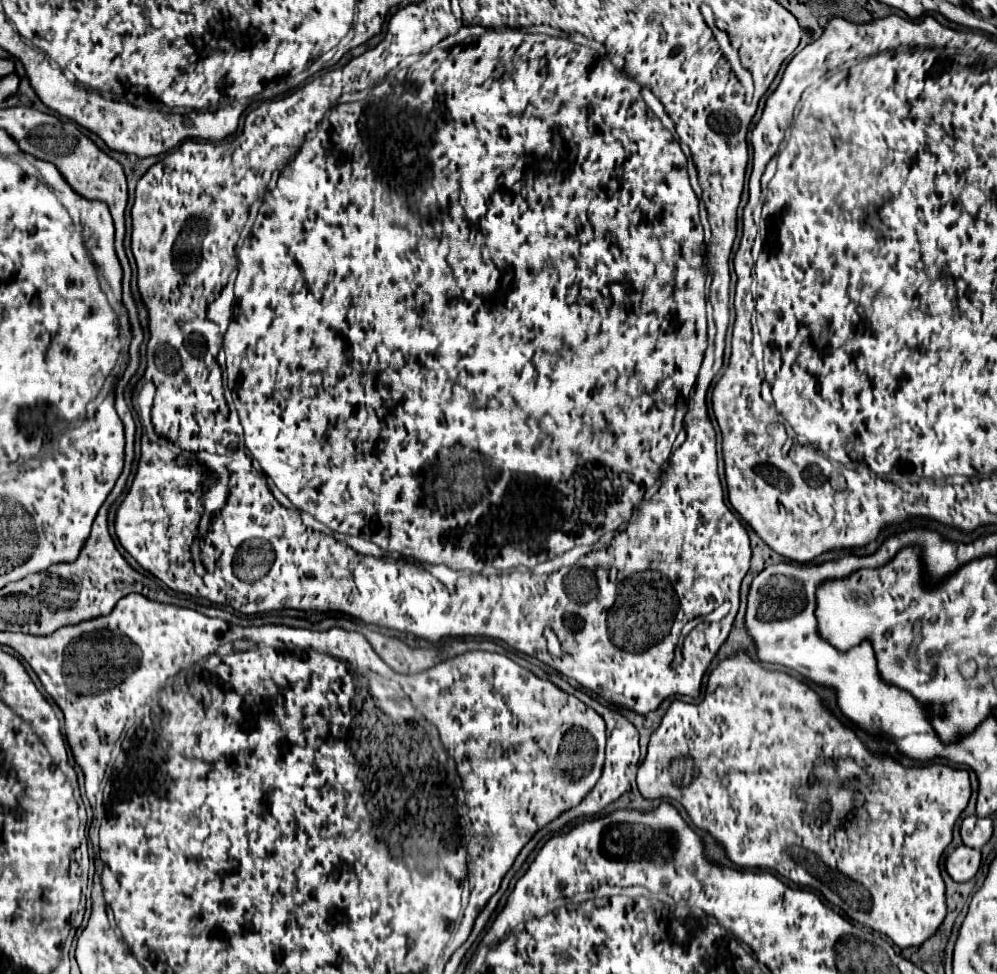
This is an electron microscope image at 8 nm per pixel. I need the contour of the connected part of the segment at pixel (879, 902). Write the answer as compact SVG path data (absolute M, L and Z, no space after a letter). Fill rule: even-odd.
M739 649L737 653L719 661L709 675L707 691L701 703L685 703L679 699L671 701L661 725L651 735L649 753L637 773L637 787L643 799L673 799L681 803L695 827L705 829L721 843L731 863L741 867L773 869L801 887L819 891L827 901L841 907L851 919L871 927L873 931L885 933L901 949L923 945L931 935L935 935L947 915L945 883L941 877L939 859L953 839L953 827L959 815L969 803L969 771L941 763L905 767L890 756L871 755L859 737L855 736L855 729L841 725L831 709L823 705L821 697L805 681L799 681L787 673L763 669L761 663L755 661L747 651ZM849 757L865 767L877 785L881 781L881 787L873 787L871 791L859 789L856 792L855 810L867 810L871 815L867 831L849 833L849 839L843 843L829 843L817 831L817 823L811 823L809 829L805 825L805 821L810 823L815 820L815 807L823 800L831 803L830 821L834 822L839 814L845 814L854 819L855 830L866 828L865 818L859 818L860 813L854 812L854 793L848 791L848 797L840 797L836 786L837 768L829 768ZM813 771L815 775L820 774L818 776L822 776L826 784L822 784L818 792L811 790L803 795L802 790L798 790L799 798L807 804L805 821L801 821L805 803L795 797L795 787L809 783L809 779L813 779ZM853 887L865 889L871 901L865 903L863 897L853 897Z

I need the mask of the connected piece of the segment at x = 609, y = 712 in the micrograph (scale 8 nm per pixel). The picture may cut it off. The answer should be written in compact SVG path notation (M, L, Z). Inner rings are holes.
M571 691L573 695L577 695L583 703L587 703L589 707L593 707L603 719L605 719L605 723L607 723L607 759L605 759L605 767L603 767L603 775L601 775L601 779L597 781L597 785L595 785L595 789L583 799L583 803L579 805L579 807L575 807L575 809L571 809L569 813L565 813L565 815L561 815L559 819L555 819L551 825L547 825L537 837L541 839L543 835L547 835L547 833L553 833L553 831L559 831L561 827L565 827L567 823L571 823L573 819L577 819L577 817L583 817L583 815L595 815L595 813L599 813L599 811L603 811L609 803L613 803L613 801L617 801L627 789L629 789L629 769L633 767L633 765L637 765L639 763L639 733L637 733L637 729L635 729L635 725L621 713L621 711L617 711L617 709L611 709L611 707L607 707L607 705L603 705L603 703L599 703L597 699L593 699L593 697L589 697L587 693L581 693L581 691Z

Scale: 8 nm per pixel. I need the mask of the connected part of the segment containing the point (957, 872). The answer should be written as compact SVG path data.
M957 847L945 861L945 867L949 871L949 875L953 877L953 881L969 881L975 877L975 873L979 871L981 865L981 851L973 849L973 847Z

